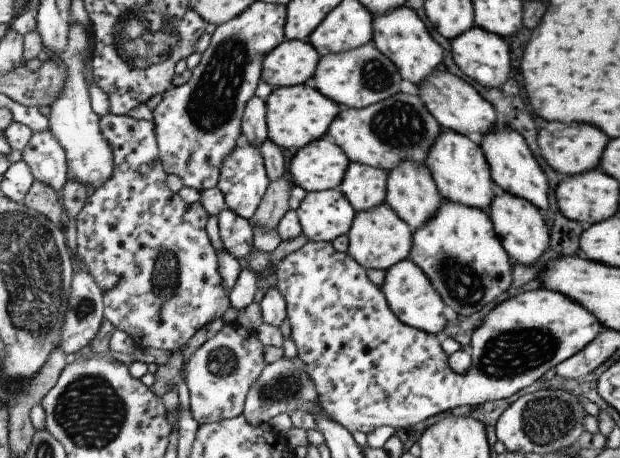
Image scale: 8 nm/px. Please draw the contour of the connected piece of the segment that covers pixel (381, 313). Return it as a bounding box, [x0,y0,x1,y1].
[277,240,602,434]

